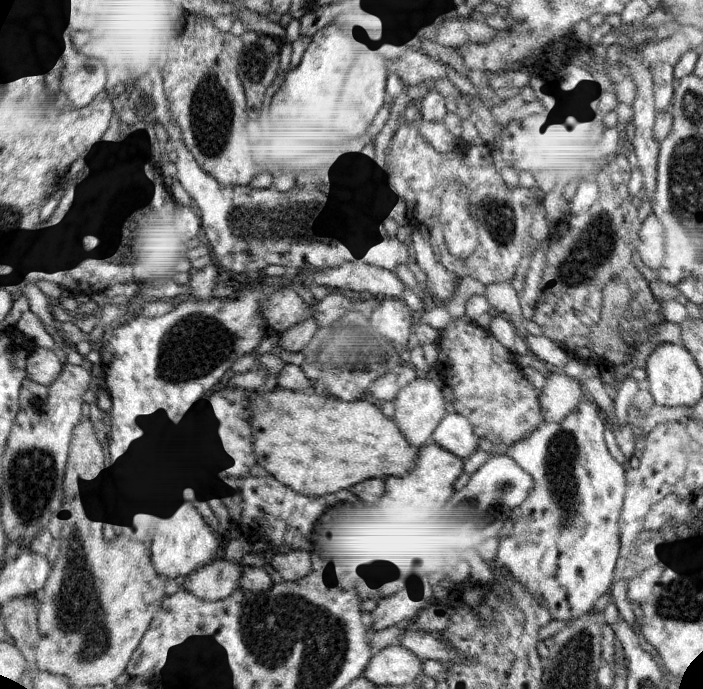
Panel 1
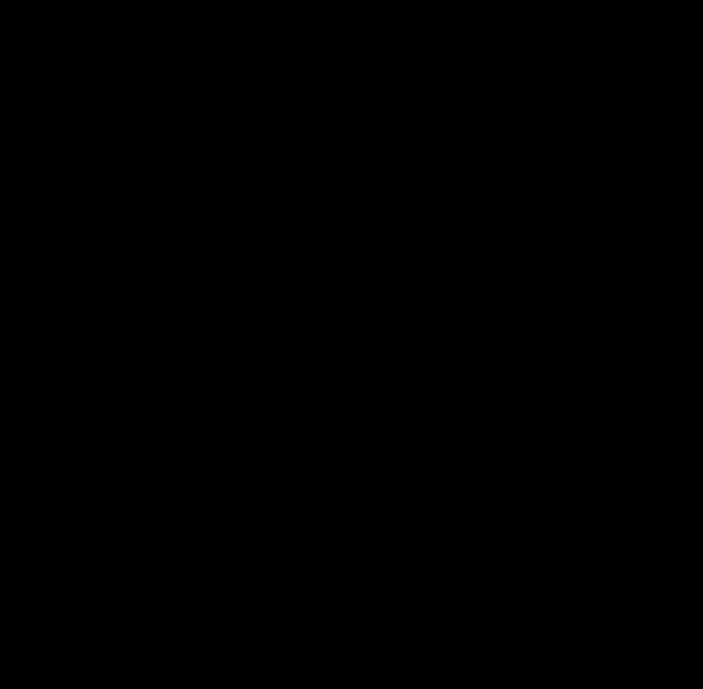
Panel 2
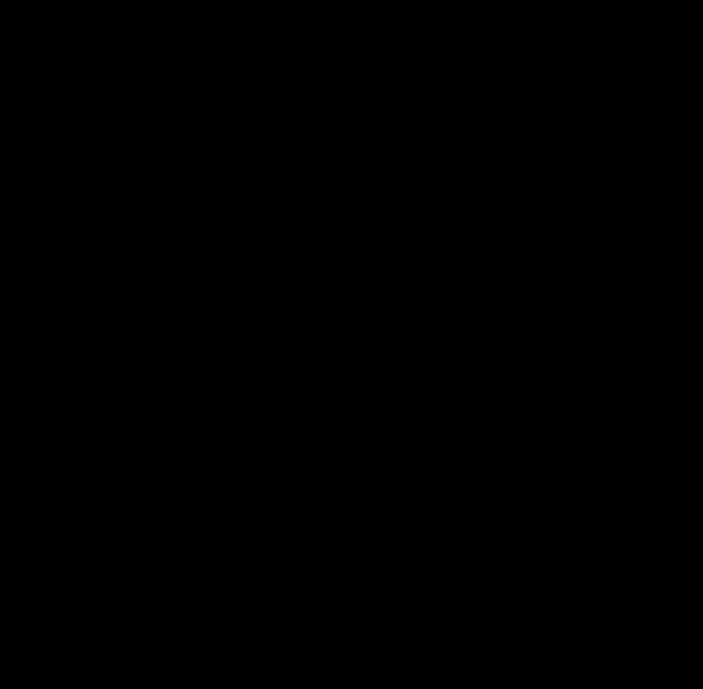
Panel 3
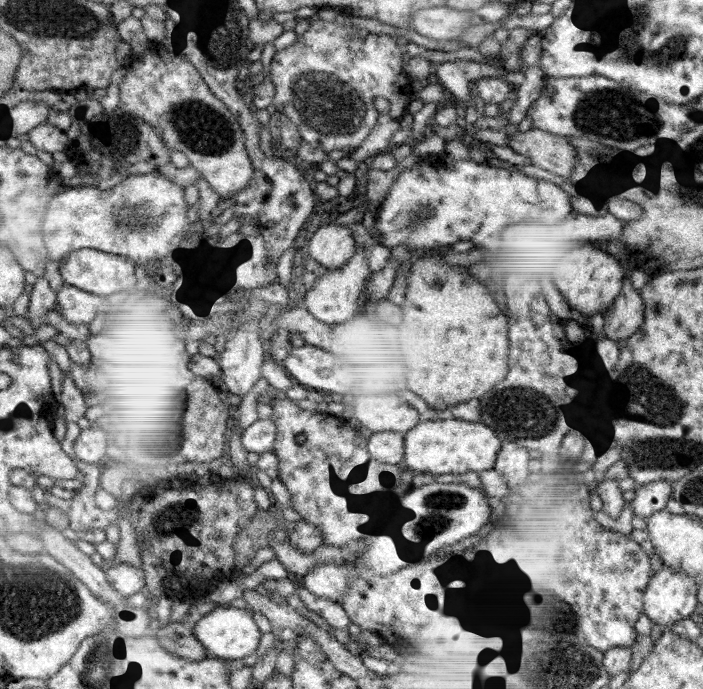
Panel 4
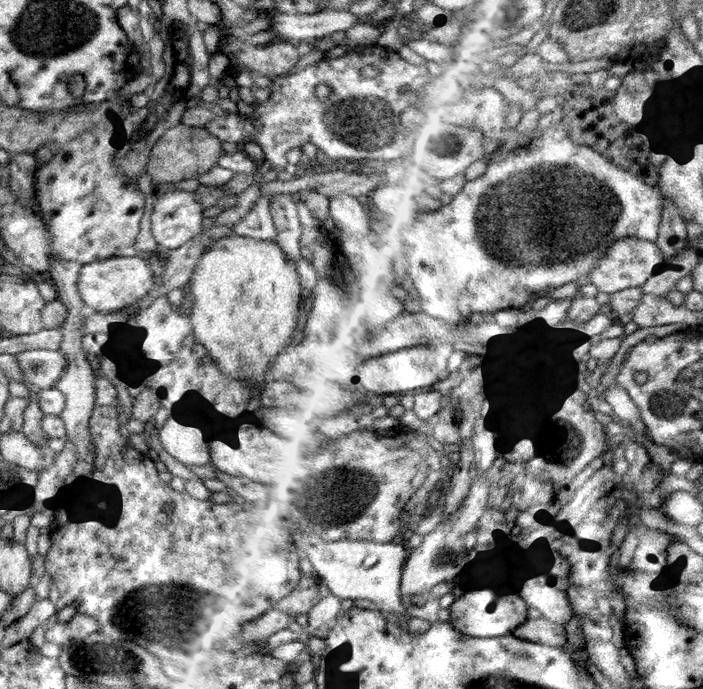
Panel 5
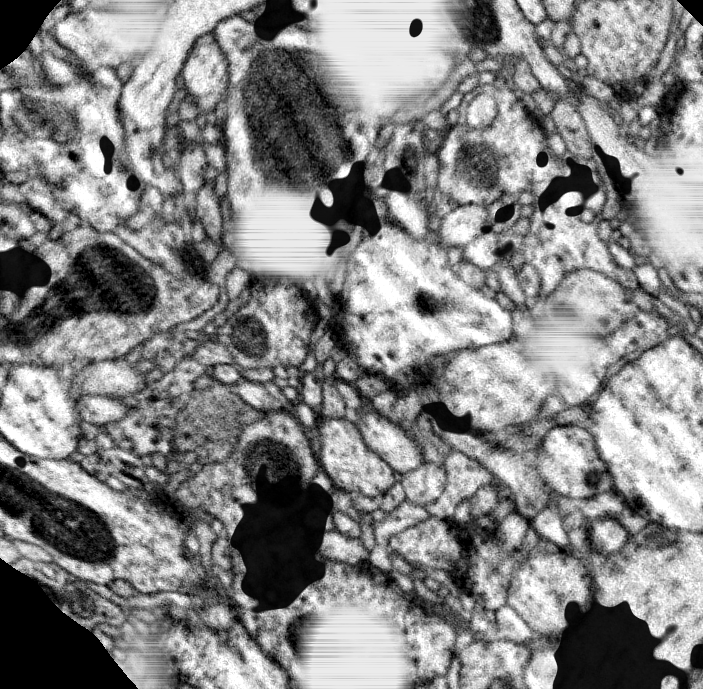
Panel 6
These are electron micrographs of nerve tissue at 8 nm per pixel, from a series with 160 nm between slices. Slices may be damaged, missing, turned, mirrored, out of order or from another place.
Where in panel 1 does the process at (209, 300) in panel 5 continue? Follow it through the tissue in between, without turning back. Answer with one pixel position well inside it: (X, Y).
(315, 443)

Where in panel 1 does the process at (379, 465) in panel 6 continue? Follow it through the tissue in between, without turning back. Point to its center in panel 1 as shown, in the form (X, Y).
(414, 497)

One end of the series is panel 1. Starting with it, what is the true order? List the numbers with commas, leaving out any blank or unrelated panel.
1, 4, 5, 6

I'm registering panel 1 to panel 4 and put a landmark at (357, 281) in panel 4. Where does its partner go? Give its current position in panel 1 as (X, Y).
(283, 333)

